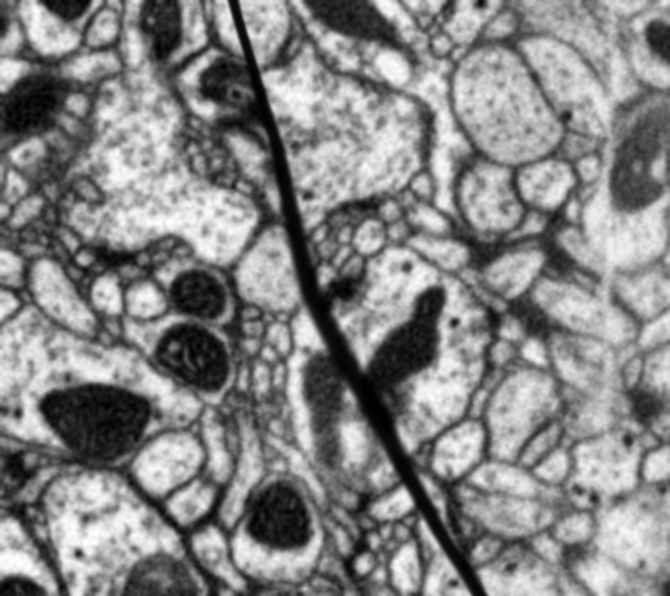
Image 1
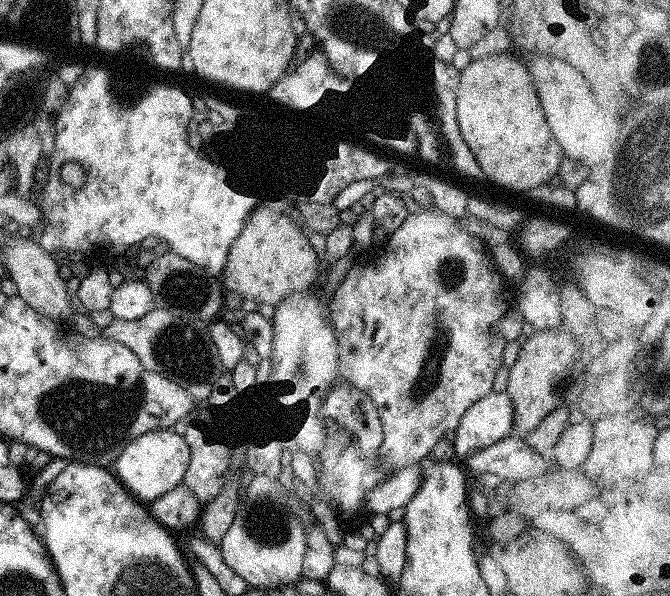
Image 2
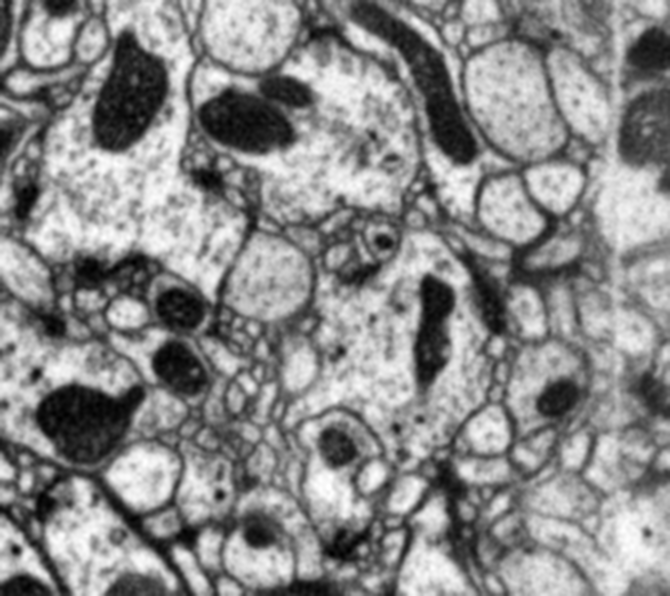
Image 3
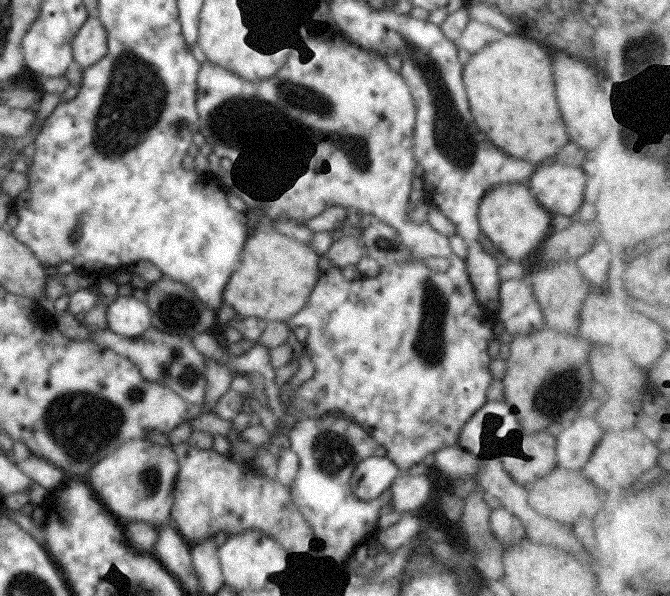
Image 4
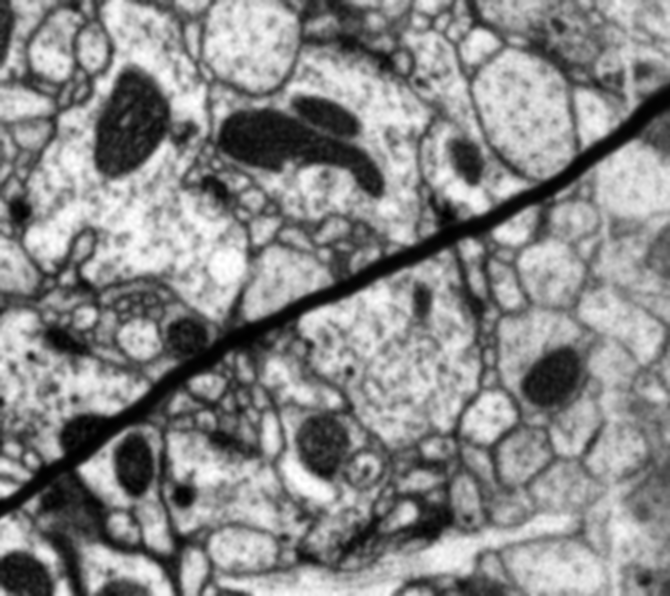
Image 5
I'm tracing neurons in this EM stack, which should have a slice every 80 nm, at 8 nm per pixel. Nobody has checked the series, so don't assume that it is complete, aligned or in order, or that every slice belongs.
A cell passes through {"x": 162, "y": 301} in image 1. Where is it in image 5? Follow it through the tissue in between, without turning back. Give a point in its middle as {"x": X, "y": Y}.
{"x": 141, "y": 340}

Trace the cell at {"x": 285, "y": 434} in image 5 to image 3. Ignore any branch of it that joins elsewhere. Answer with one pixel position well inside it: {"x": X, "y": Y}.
{"x": 335, "y": 446}

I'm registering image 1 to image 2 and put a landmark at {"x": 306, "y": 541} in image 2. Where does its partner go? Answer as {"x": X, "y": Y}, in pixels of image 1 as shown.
{"x": 315, "y": 543}

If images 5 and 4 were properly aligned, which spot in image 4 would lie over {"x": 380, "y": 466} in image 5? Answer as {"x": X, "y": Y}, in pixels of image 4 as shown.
{"x": 386, "y": 476}

